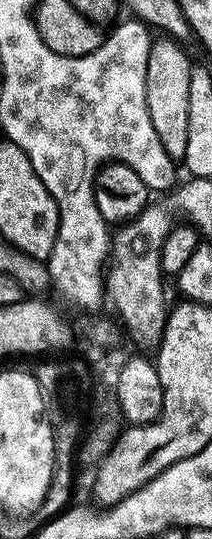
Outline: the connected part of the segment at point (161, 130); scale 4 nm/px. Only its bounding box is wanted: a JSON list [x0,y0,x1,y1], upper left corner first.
[147,36,194,160]

